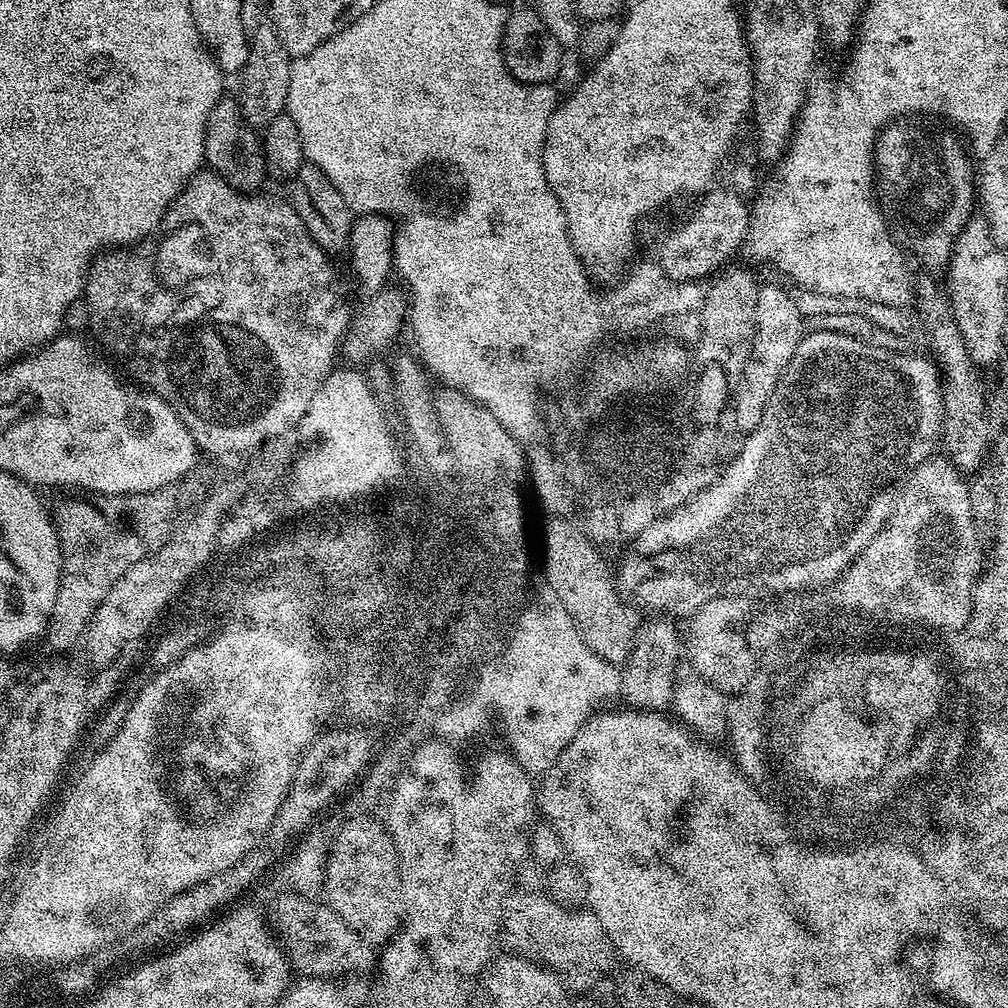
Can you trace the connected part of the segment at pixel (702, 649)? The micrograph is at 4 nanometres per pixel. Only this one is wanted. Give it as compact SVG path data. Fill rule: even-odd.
M742 596L710 598L697 612L687 617L686 660L706 682L725 694L735 694L750 678L754 669L754 653L746 642L746 628L750 619L749 601Z

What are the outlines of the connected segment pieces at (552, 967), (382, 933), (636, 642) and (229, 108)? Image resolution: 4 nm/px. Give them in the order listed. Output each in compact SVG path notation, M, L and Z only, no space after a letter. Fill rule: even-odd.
M514 890L508 895L502 906L498 940L505 953L520 956L553 972L569 994L591 993L598 978L609 975L618 964L616 949L610 938L606 938L606 930L602 930L602 922L598 922L594 913L566 910L543 891Z
M348 818L333 835L324 871L323 899L363 940L383 946L392 939L402 919L400 902L400 871L394 842L387 827L376 820Z
M648 618L644 625L635 629L632 652L622 668L620 696L625 705L637 710L664 710L672 703L672 687L676 670L682 660L682 636L676 633L675 623L664 618Z
M220 99L214 110L210 110L210 118L206 122L204 159L207 167L222 177L227 184L234 186L239 192L252 194L259 189L256 187L266 180L264 145L257 129L246 122L239 99L228 99Z

